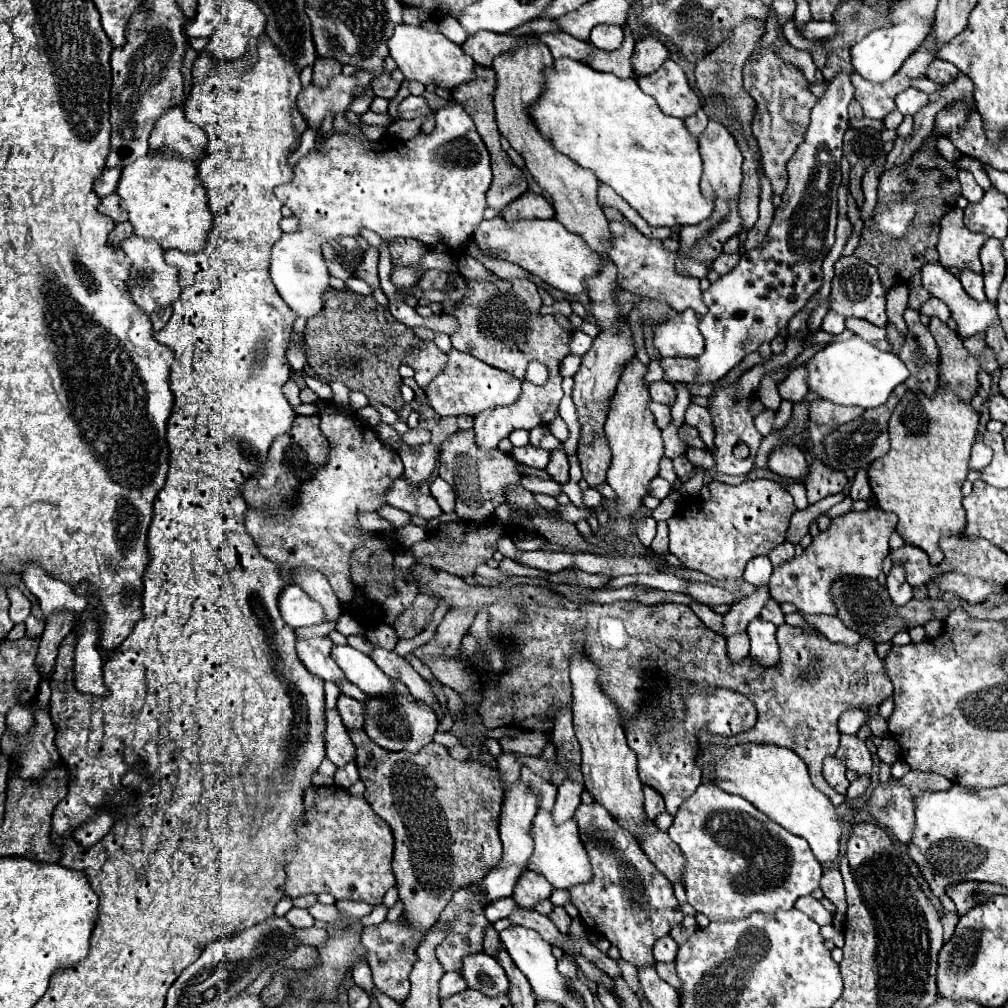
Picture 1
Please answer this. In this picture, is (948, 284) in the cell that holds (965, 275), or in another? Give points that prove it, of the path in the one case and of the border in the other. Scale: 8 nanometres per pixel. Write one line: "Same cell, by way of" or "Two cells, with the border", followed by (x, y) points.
Two cells, with the border (959, 278), (962, 288), (968, 293), (970, 298), (978, 302), (985, 302), (987, 299)

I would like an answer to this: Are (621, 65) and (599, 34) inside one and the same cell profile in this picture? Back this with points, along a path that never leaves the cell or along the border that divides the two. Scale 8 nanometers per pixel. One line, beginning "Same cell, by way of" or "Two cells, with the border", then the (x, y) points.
Two cells, with the border (593, 47), (596, 47), (600, 50), (604, 50), (606, 52), (613, 52), (614, 50), (621, 48), (621, 45), (625, 37), (622, 27)

